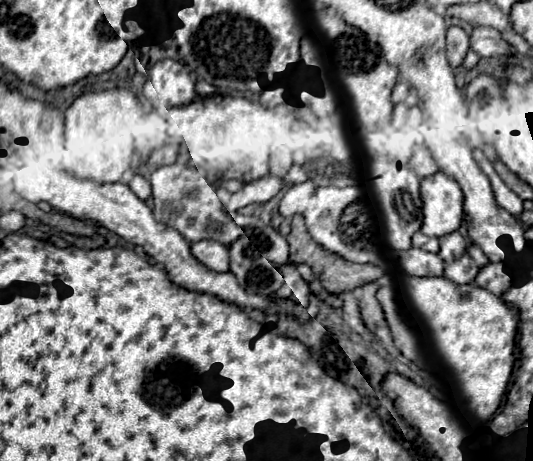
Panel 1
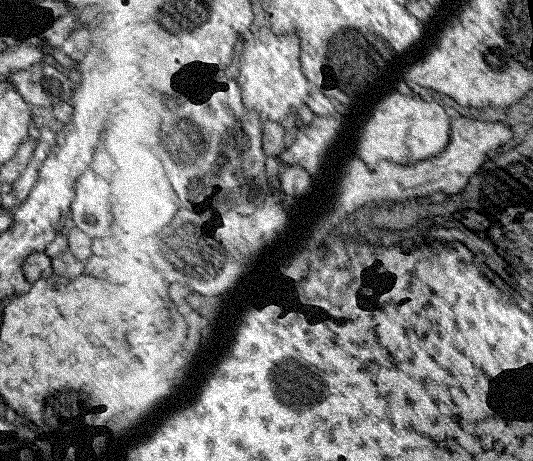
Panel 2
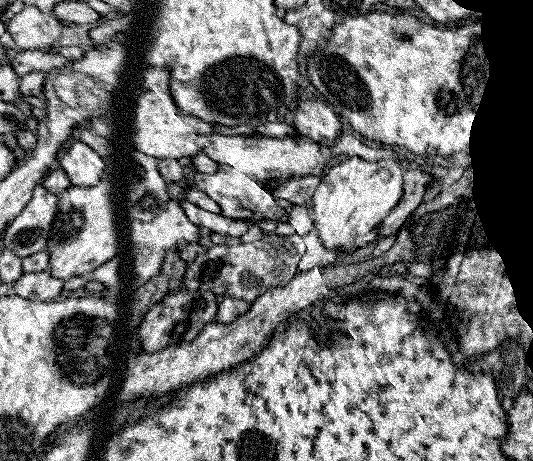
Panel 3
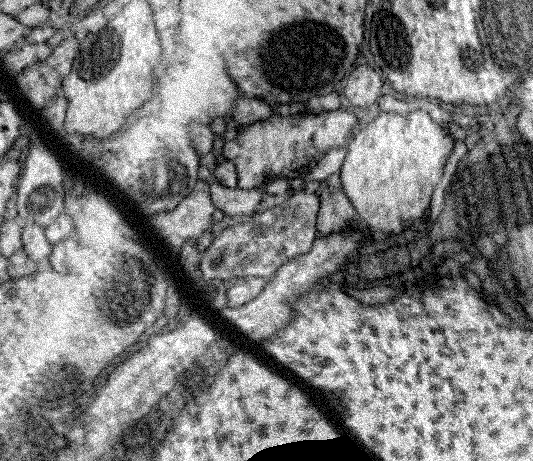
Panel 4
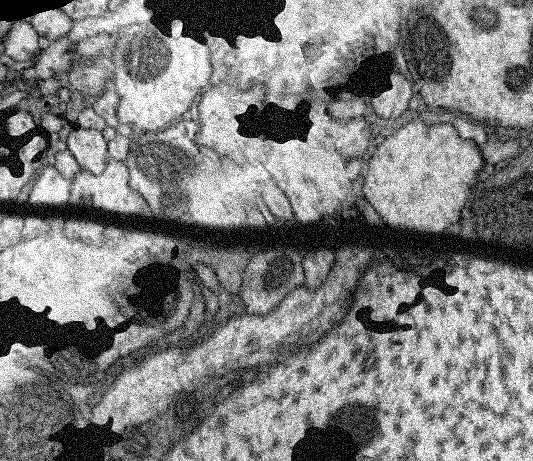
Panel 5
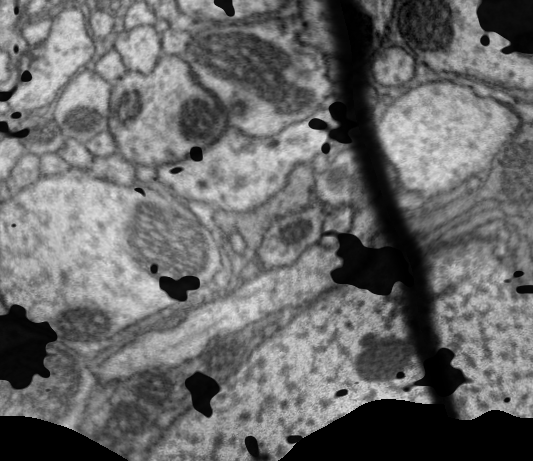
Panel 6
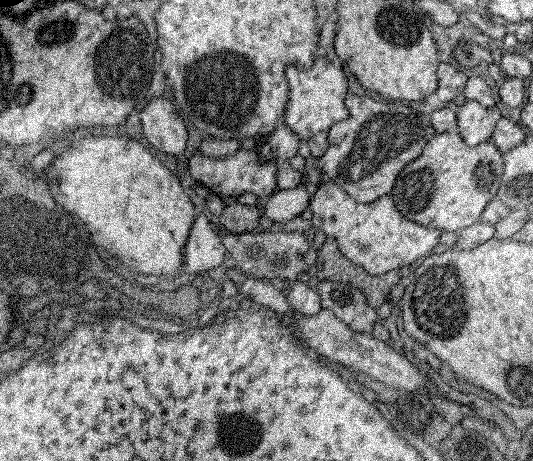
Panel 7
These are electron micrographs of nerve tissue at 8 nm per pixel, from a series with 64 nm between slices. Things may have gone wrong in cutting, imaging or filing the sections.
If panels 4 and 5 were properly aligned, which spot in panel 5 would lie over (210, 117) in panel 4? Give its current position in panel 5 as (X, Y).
(243, 156)

